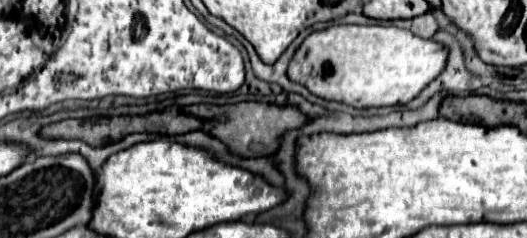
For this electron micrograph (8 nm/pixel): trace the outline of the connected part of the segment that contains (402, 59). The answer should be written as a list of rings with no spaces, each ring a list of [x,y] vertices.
[[[334,25],[322,31],[310,33],[296,49],[288,65],[288,75],[294,83],[304,85],[312,95],[350,105],[354,109],[406,105],[412,101],[446,65],[446,49],[432,41],[420,39],[414,33],[398,27],[382,25]]]

